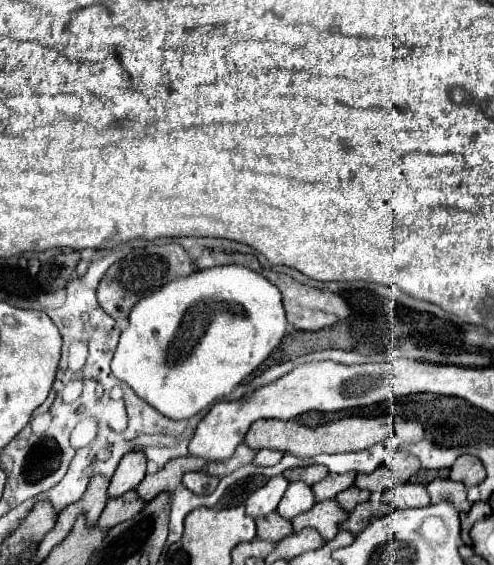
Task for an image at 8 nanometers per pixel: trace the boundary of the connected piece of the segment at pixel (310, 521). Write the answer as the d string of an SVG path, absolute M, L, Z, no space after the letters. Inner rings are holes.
M335 500L317 502L309 512L293 518L293 530L301 532L303 528L315 528L323 540L333 540L339 532L339 522L347 520L347 516L349 514L343 512Z

